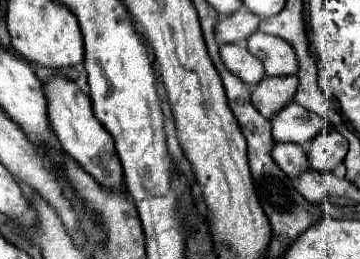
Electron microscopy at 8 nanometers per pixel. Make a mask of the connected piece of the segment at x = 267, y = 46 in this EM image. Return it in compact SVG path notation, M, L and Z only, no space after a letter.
M256 31L252 37L248 37L248 51L264 61L264 69L268 77L298 73L296 51L280 37Z

